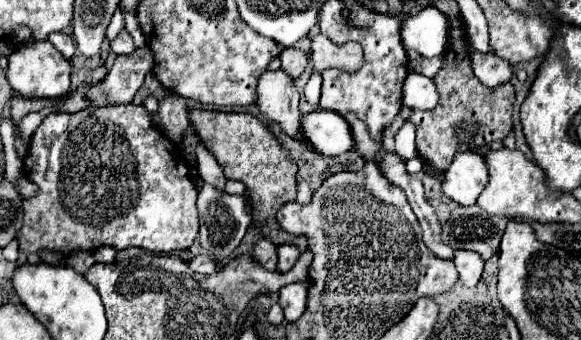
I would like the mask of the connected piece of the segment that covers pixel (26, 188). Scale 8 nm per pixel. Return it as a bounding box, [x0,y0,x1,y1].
[17,175,38,198]

